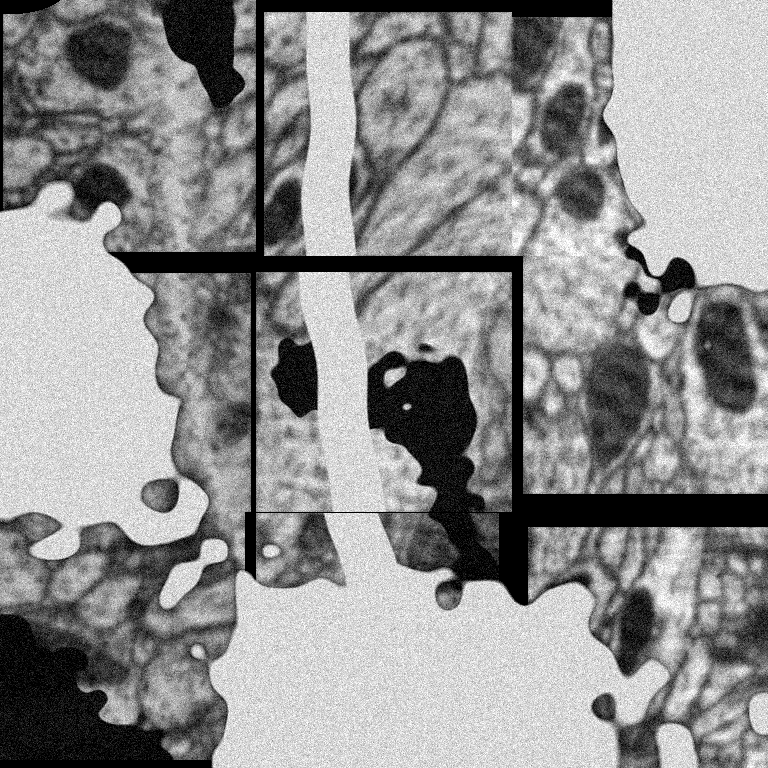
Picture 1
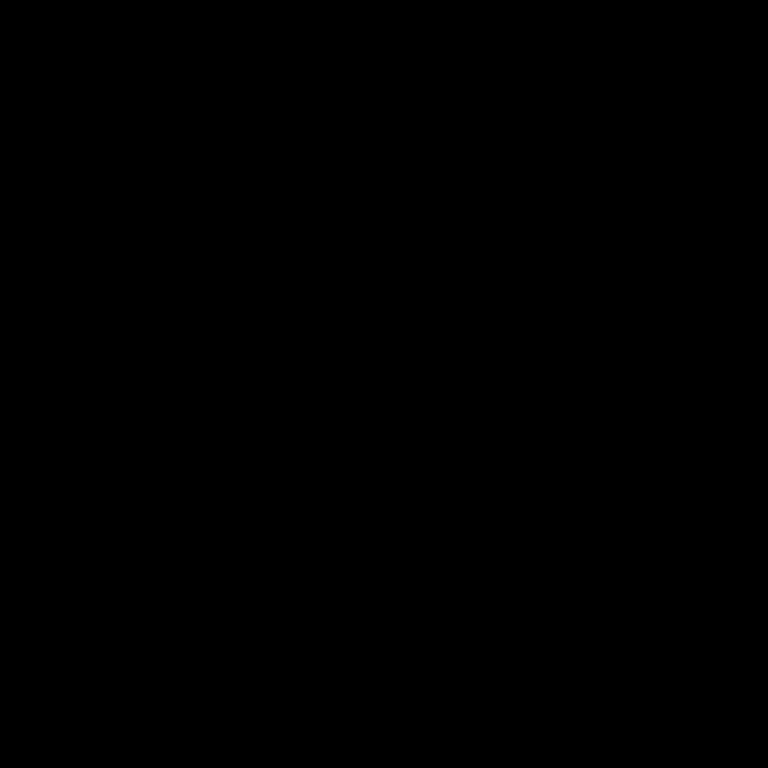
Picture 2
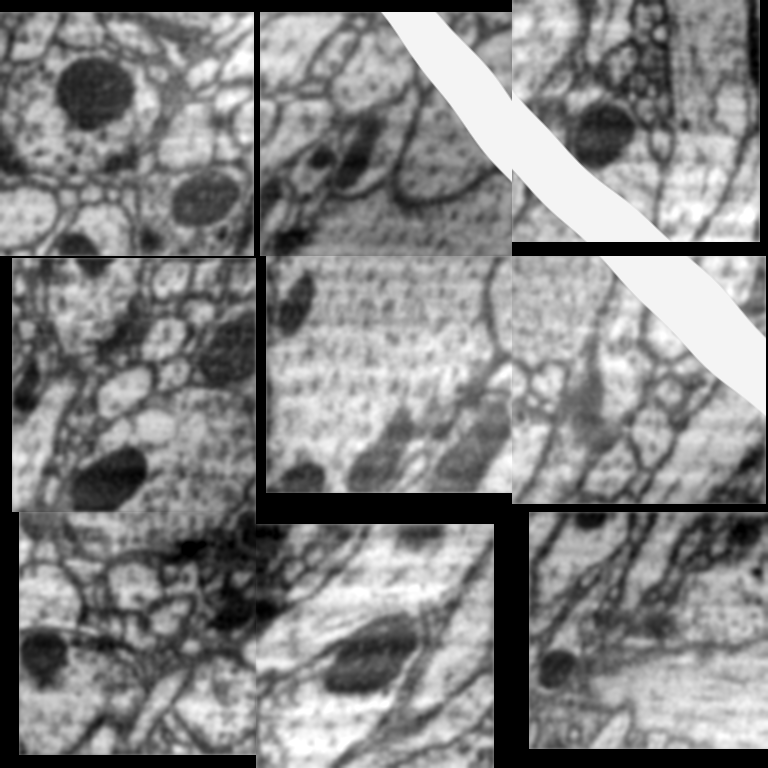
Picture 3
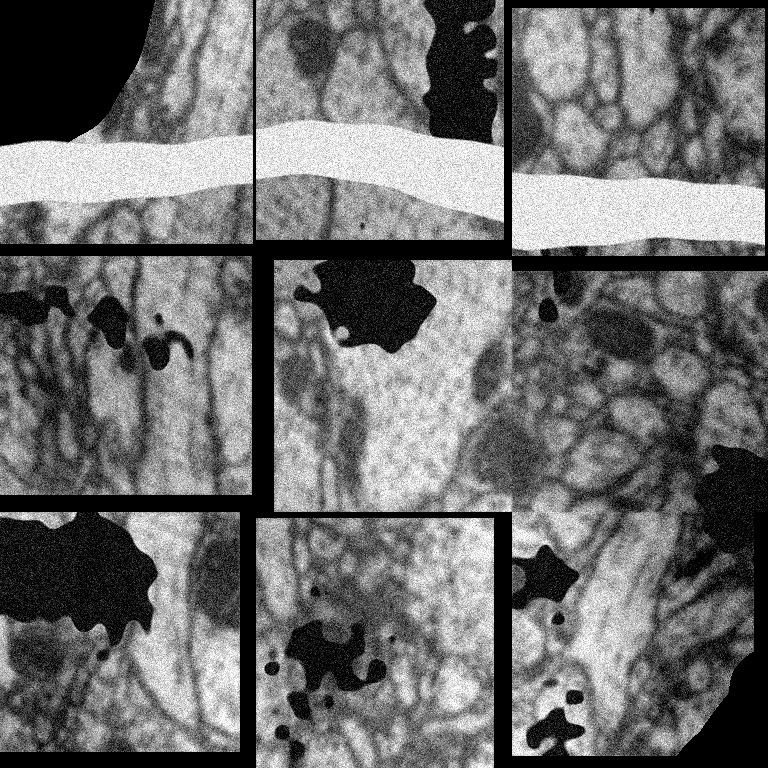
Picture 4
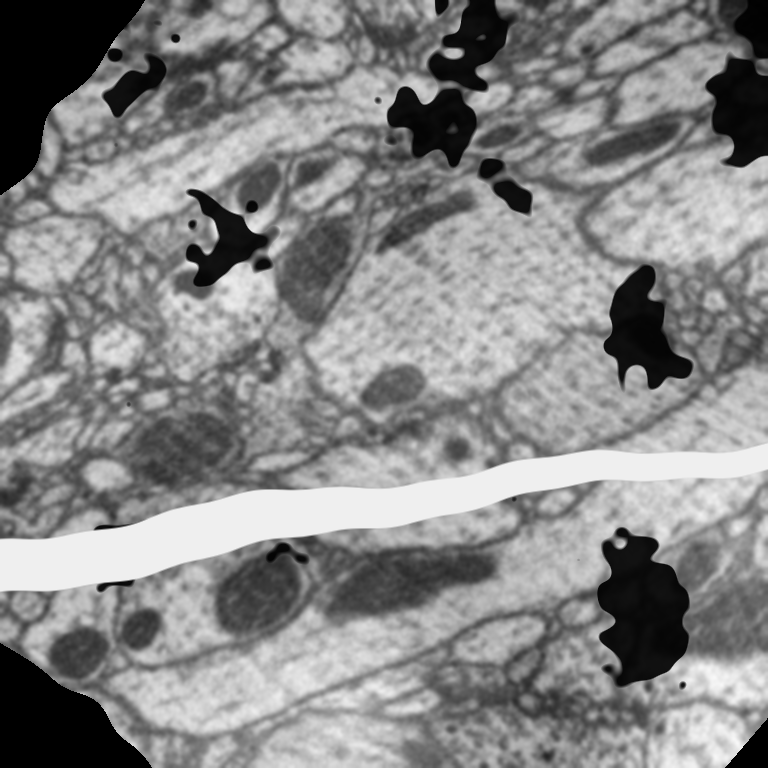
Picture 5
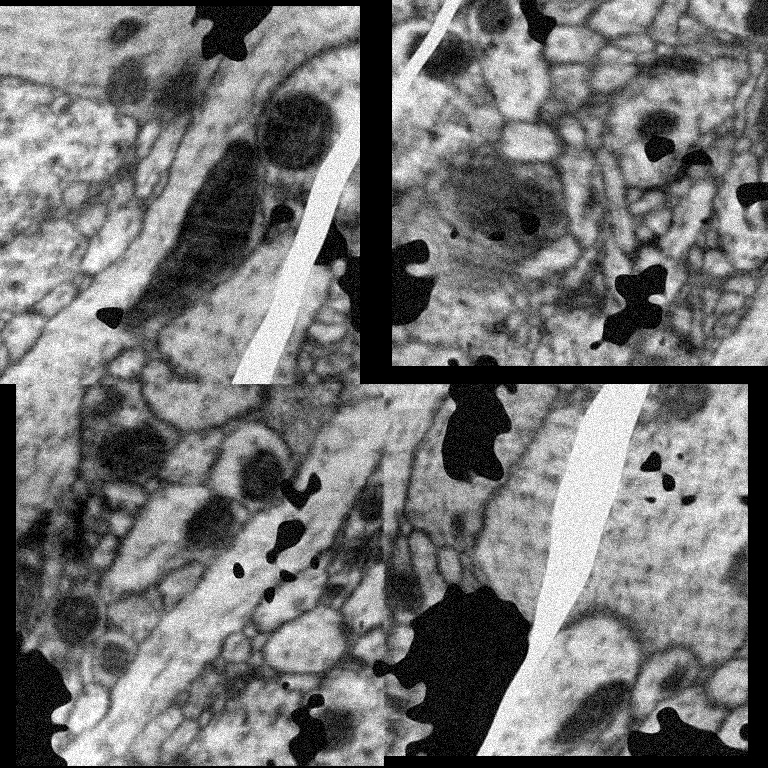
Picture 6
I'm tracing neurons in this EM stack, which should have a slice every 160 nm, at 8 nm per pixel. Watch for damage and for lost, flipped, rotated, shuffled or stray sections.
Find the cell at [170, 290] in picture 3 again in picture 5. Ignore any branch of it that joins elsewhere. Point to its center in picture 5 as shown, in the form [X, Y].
[357, 141]

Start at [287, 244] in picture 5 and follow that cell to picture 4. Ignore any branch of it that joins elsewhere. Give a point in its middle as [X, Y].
[551, 502]

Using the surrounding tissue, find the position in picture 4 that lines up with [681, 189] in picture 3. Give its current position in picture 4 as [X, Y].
[239, 65]

